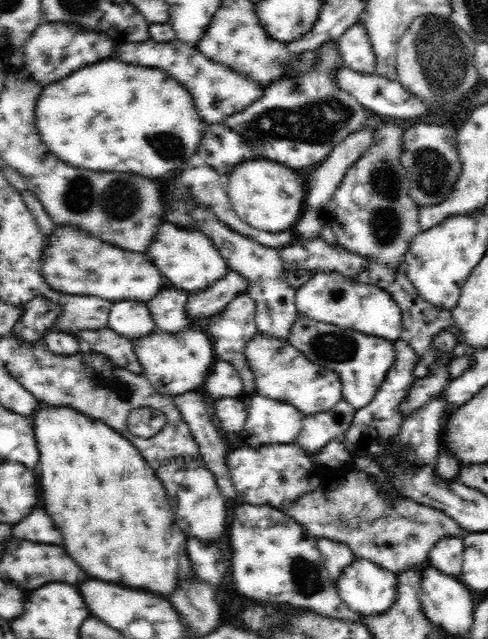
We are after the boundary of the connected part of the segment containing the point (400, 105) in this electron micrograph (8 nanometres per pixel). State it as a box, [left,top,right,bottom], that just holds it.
[335,65,431,119]

